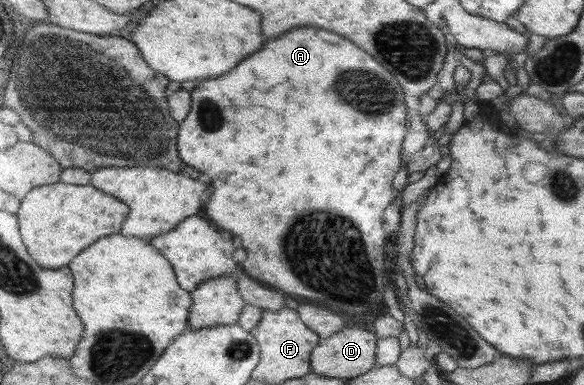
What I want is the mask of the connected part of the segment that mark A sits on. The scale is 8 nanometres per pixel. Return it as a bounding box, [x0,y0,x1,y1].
[178,27,406,317]

